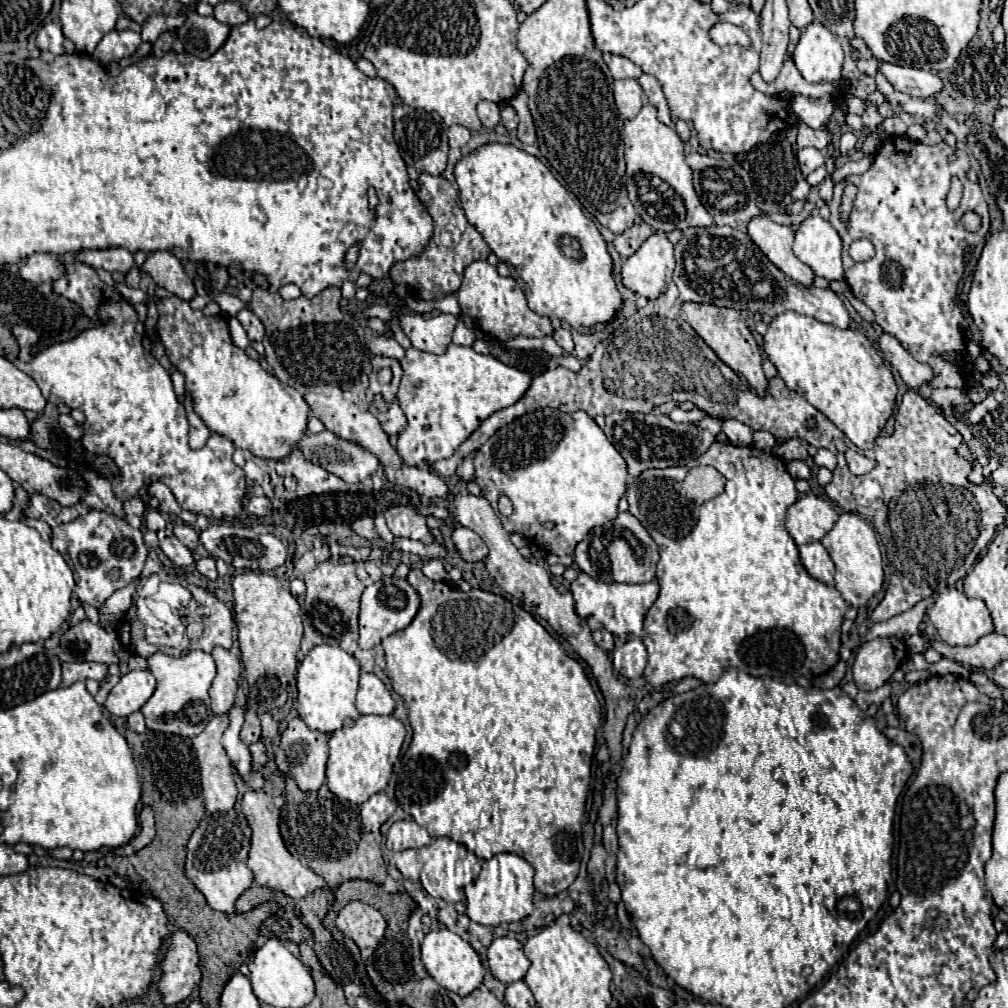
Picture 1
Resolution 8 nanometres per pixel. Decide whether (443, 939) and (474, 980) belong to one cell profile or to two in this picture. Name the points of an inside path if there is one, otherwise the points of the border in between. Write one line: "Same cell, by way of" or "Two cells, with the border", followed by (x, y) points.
Same cell, by way of (448, 965), (468, 983)

